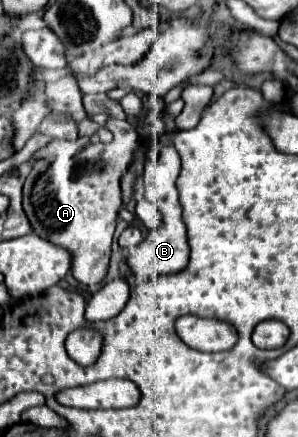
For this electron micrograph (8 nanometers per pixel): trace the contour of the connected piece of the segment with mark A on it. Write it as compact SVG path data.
M112 120L110 130L114 134L110 144L88 144L68 160L62 160L60 156L36 160L24 182L24 212L28 214L34 232L64 246L72 254L72 274L86 286L100 284L106 276L110 244L122 208L120 180L132 164L140 144L140 134L136 134L136 126L128 120Z

